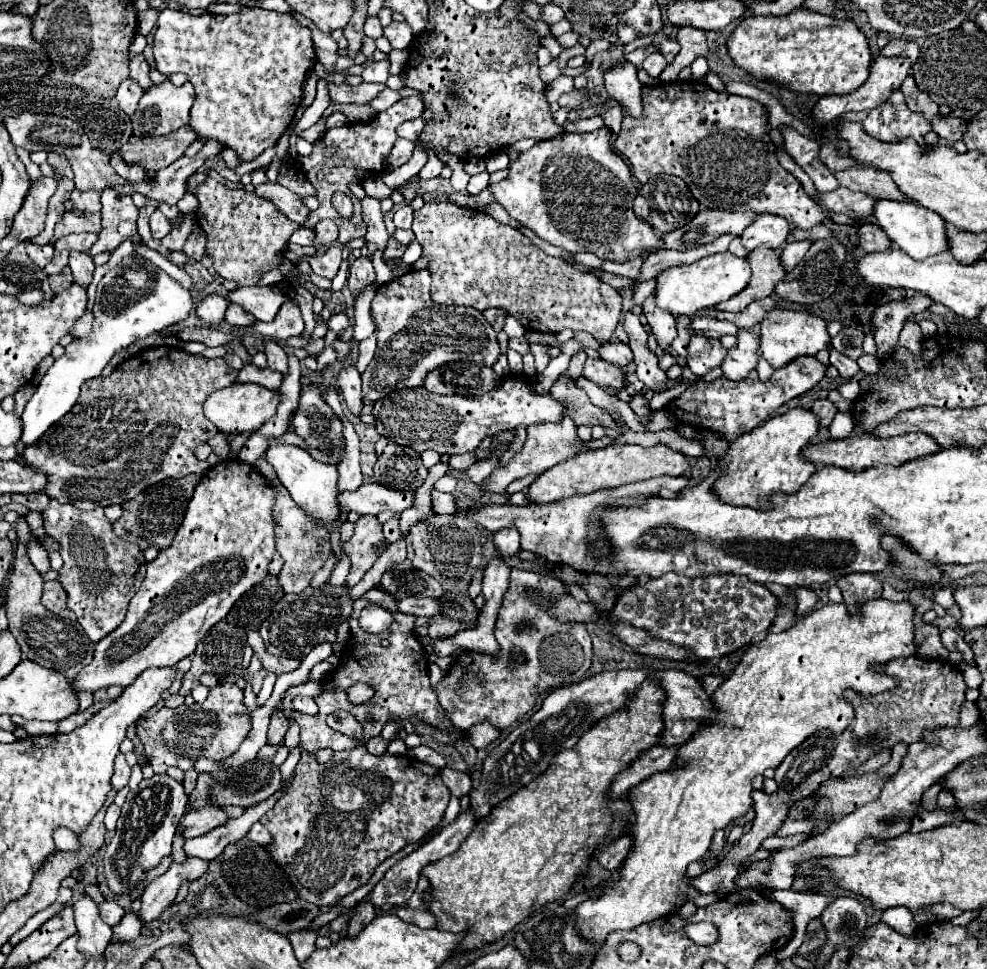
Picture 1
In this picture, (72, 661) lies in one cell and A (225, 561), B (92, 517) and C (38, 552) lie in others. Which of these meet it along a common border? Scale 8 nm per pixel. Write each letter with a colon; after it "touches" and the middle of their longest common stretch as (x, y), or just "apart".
A: touches (87, 664)
B: touches (84, 633)
C: touches (30, 560)

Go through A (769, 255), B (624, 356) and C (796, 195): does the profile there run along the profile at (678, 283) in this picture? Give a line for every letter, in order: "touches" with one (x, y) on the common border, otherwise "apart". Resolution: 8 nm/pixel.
A: touches (746, 285)
B: apart
C: apart

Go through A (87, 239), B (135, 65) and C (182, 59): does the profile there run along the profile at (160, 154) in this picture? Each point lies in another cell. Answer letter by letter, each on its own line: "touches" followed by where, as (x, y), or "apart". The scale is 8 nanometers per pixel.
A: apart
B: apart
C: touches (195, 130)

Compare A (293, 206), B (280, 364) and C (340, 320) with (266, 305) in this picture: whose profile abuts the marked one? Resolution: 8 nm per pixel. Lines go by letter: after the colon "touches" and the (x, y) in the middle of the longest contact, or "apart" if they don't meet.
A: apart
B: apart
C: apart

